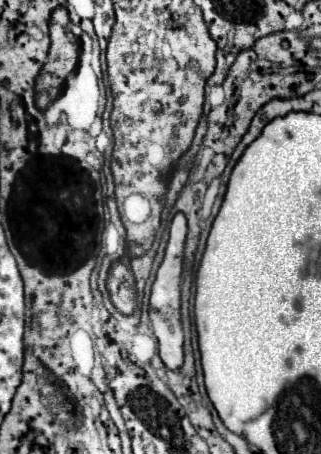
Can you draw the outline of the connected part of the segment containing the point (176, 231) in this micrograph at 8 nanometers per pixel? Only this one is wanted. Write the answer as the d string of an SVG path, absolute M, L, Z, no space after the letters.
M176 214L170 226L170 240L166 246L166 256L158 268L158 274L152 286L152 296L150 296L150 316L152 316L154 326L158 326L152 330L160 342L160 358L170 370L178 370L184 362L184 333L182 322L180 322L180 276L182 276L187 231L187 219L182 214Z

